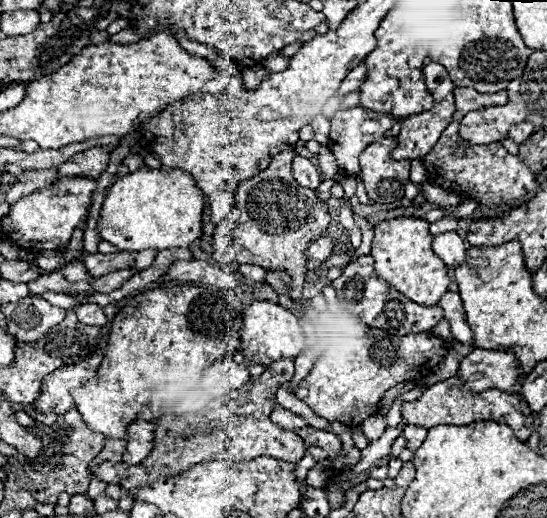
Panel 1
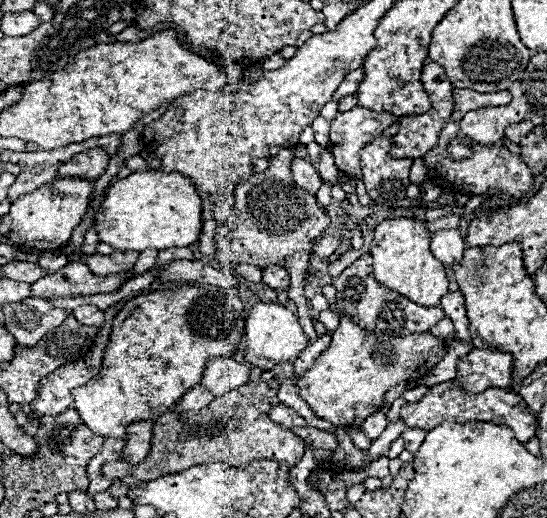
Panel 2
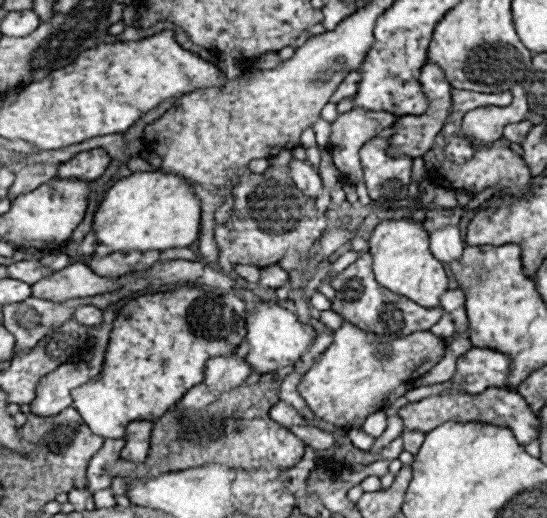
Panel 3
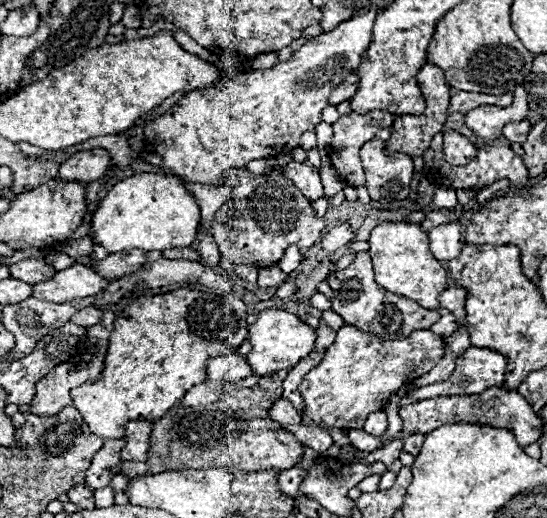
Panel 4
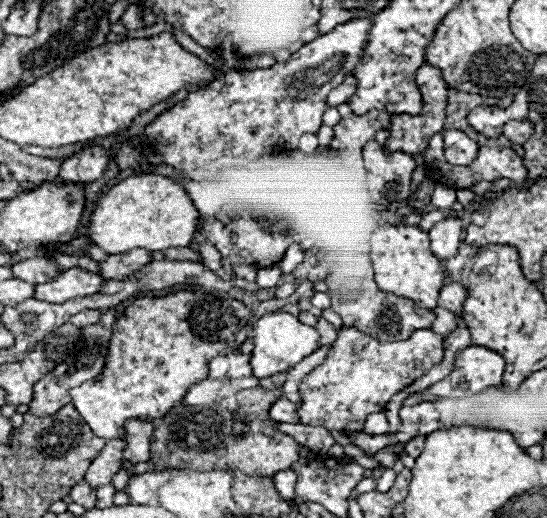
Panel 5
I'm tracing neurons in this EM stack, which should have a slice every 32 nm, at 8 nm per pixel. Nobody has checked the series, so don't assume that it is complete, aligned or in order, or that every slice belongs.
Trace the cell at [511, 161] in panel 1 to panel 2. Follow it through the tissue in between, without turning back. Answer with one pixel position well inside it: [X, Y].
[491, 171]

